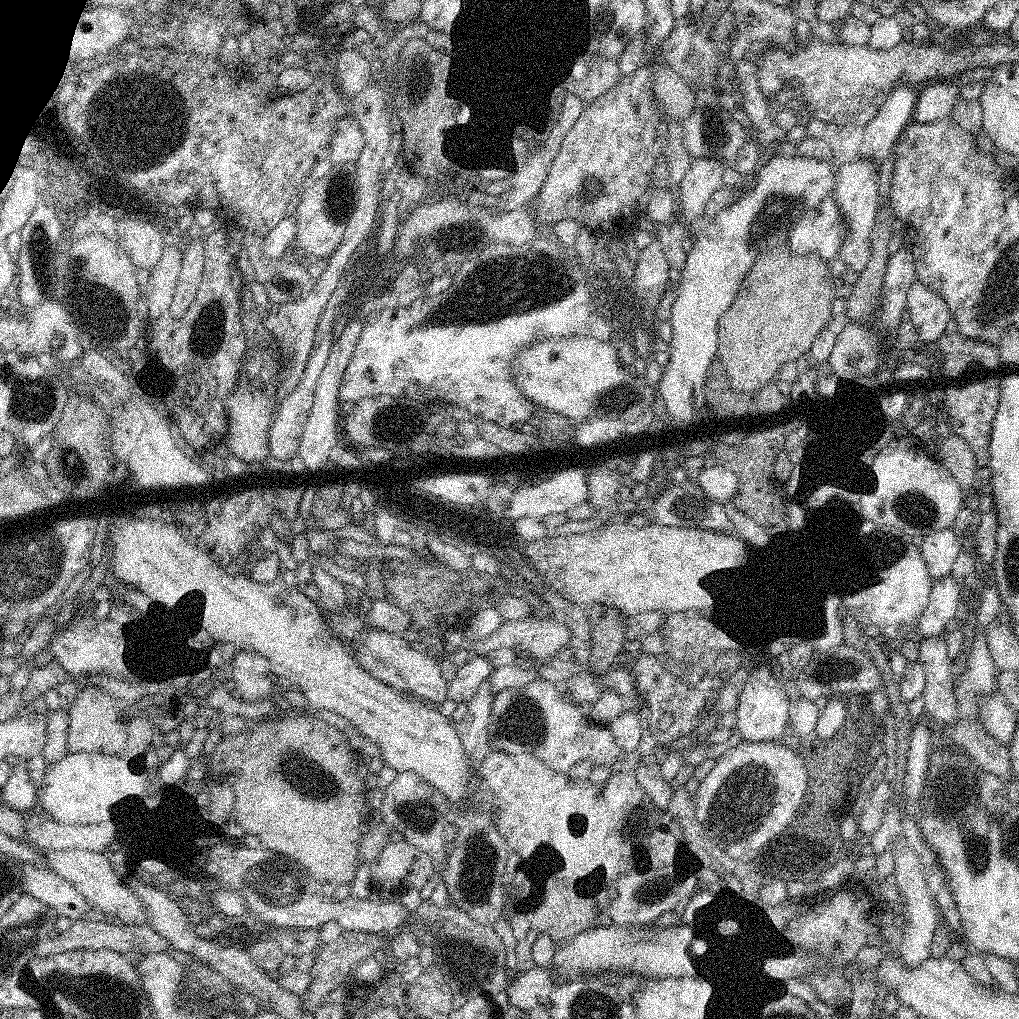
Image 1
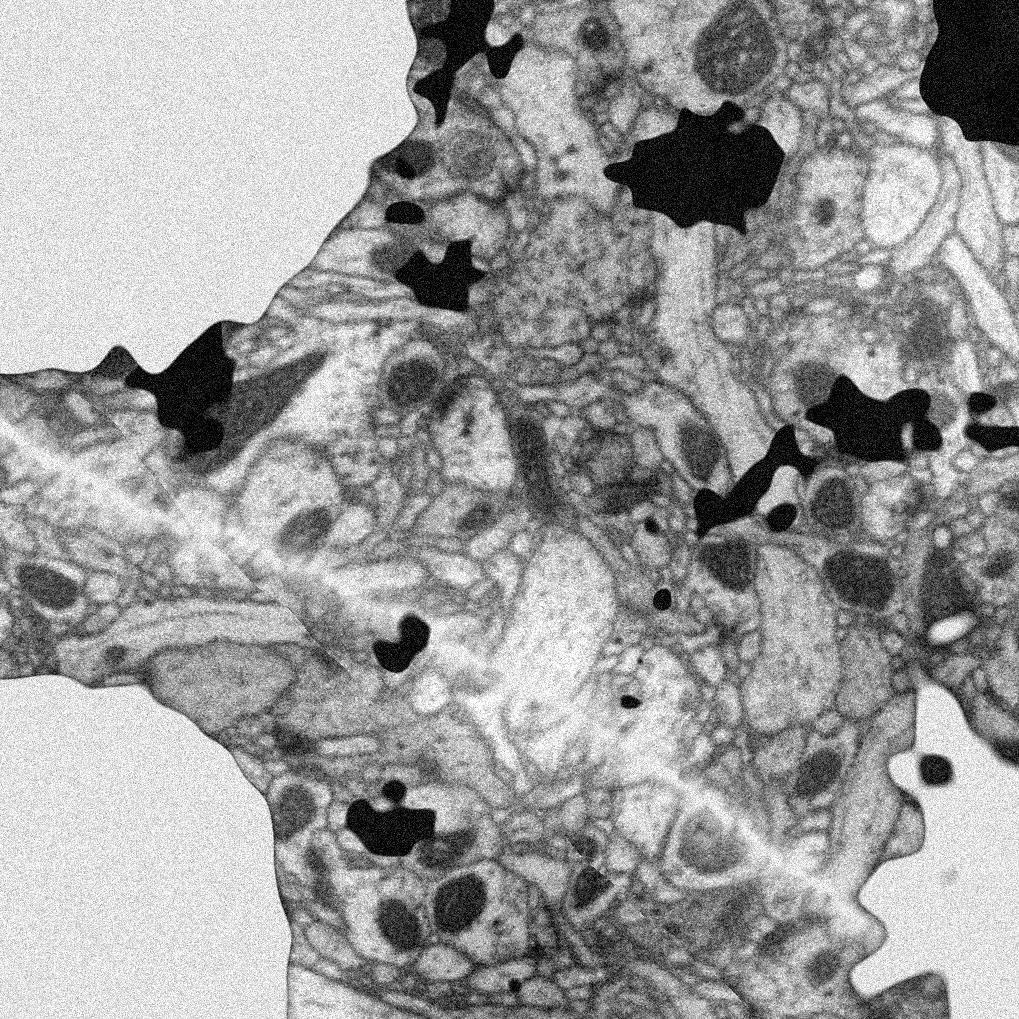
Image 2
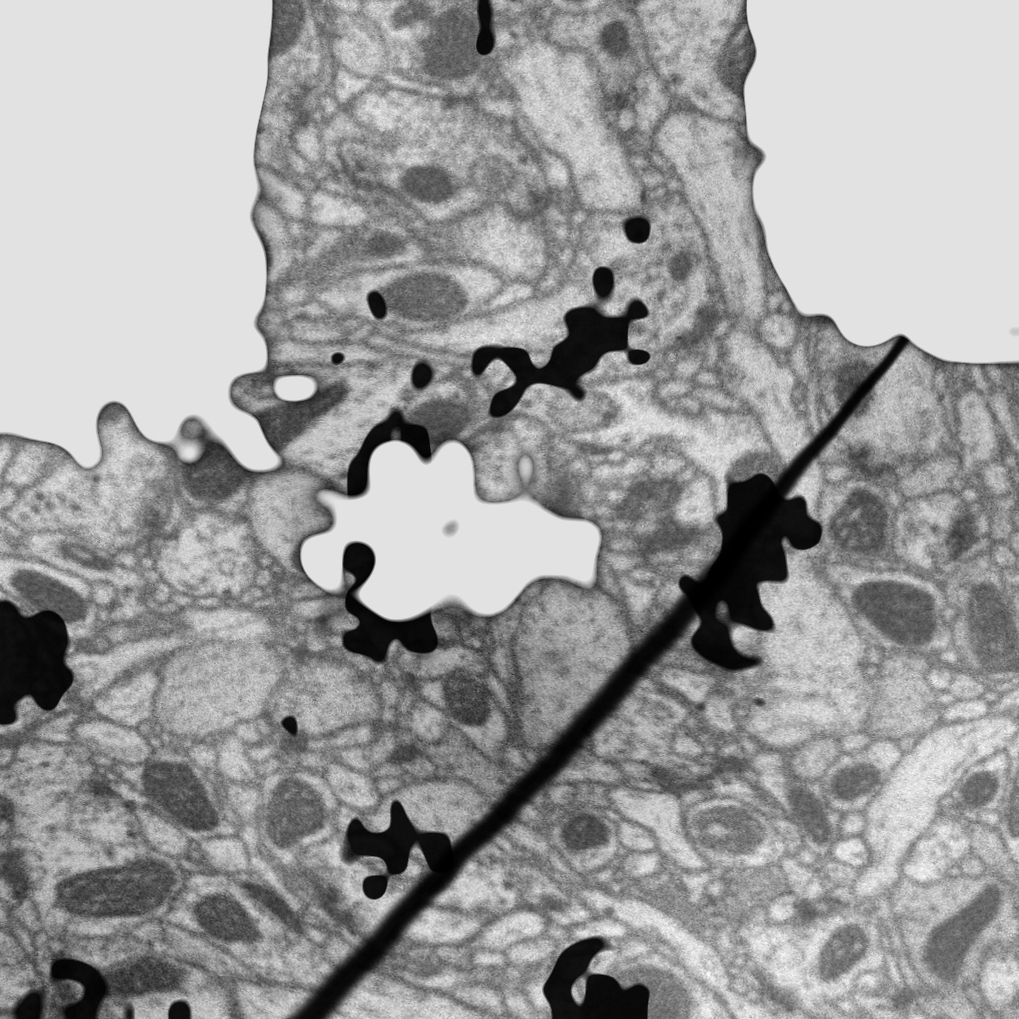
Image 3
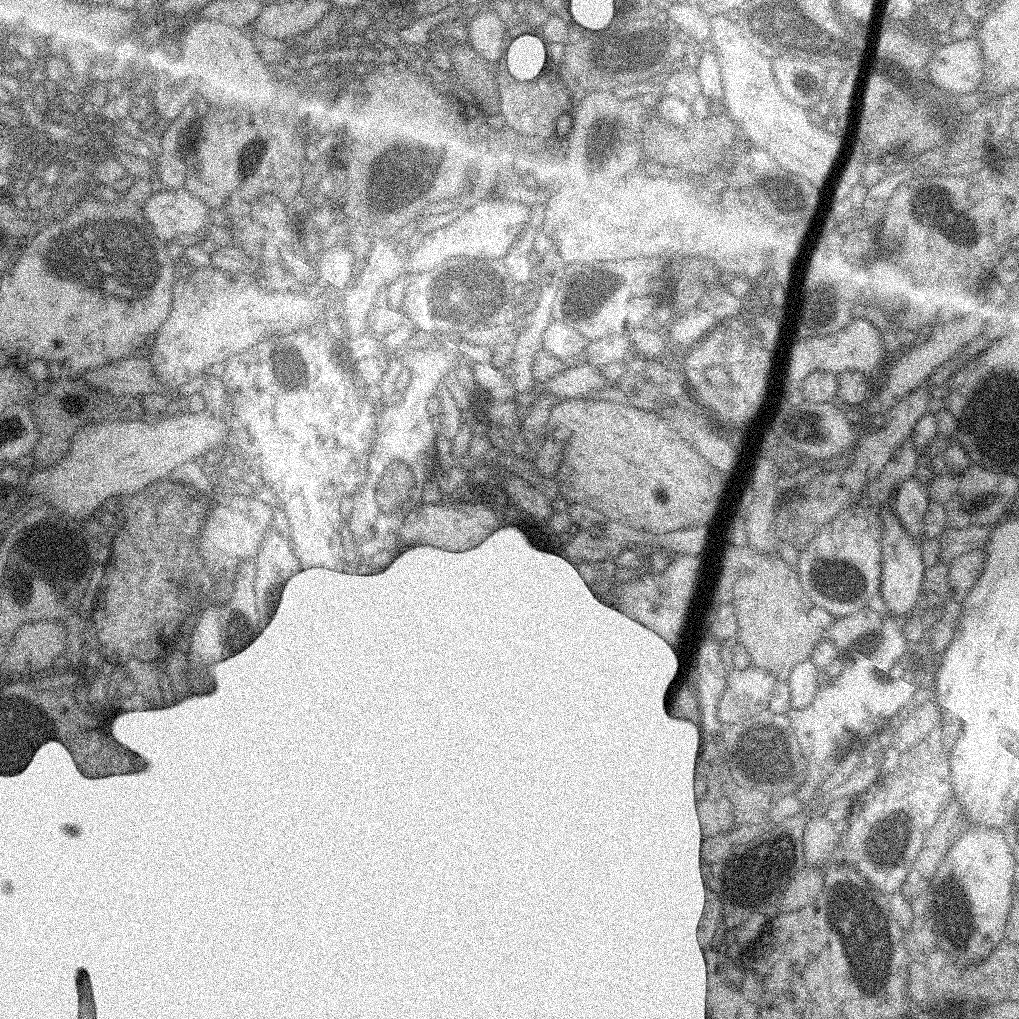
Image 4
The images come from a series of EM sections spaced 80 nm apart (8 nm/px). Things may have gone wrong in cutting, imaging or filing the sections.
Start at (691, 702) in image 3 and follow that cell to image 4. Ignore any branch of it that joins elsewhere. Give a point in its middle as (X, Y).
(688, 328)

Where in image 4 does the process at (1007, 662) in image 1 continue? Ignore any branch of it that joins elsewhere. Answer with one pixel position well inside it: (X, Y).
(964, 572)

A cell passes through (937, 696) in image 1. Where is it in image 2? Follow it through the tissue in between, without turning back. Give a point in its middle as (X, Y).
(539, 992)

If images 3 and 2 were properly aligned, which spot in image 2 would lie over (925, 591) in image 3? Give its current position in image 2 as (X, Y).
(881, 555)

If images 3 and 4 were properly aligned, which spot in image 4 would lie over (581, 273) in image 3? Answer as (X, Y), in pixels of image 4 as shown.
(280, 471)

